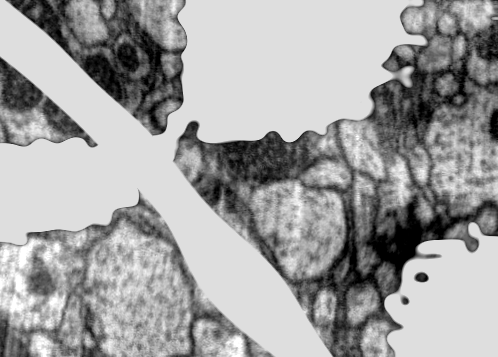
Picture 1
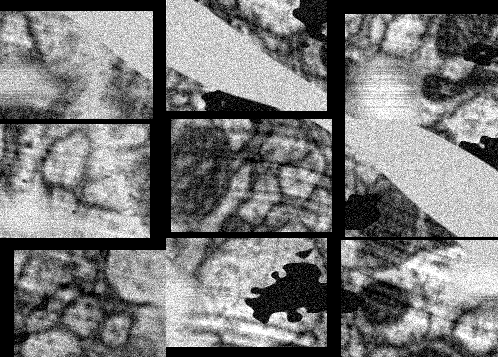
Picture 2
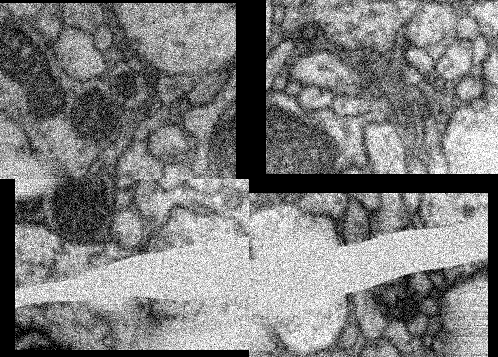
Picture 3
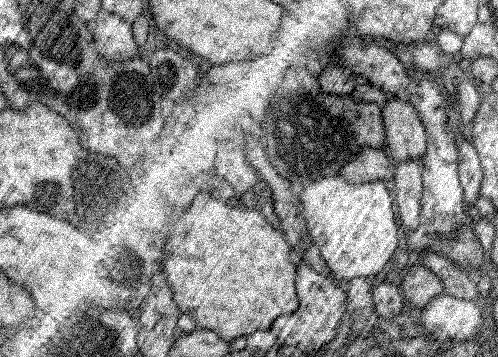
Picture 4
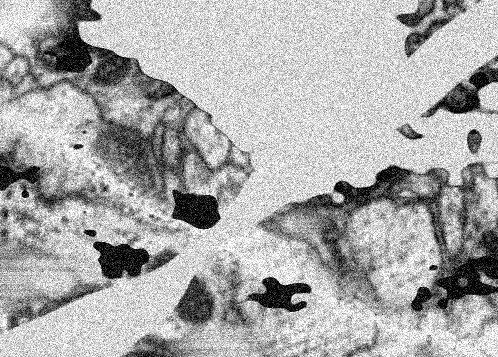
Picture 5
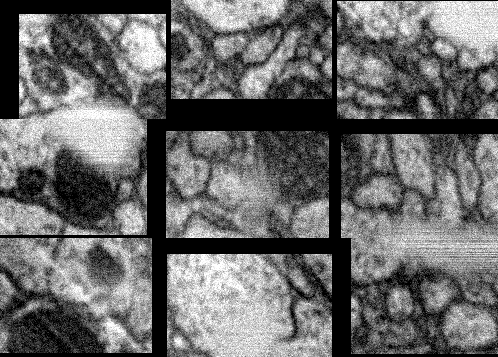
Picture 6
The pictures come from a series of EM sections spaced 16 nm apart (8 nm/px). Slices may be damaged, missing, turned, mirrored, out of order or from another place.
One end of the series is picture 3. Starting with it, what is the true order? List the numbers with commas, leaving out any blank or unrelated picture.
3, 1, 6, 5, 4, 2

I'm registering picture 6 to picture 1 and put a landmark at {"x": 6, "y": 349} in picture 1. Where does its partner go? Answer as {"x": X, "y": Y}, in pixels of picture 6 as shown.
{"x": 76, "y": 339}

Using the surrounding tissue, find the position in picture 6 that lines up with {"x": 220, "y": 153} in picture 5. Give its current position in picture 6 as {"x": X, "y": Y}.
{"x": 196, "y": 185}

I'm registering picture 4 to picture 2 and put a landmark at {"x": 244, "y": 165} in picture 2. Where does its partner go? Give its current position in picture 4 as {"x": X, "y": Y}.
{"x": 250, "y": 133}

